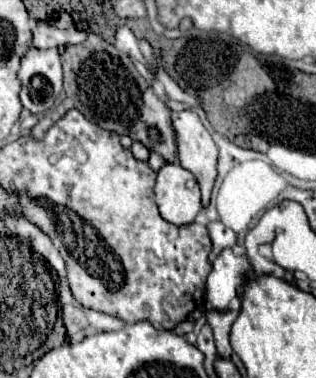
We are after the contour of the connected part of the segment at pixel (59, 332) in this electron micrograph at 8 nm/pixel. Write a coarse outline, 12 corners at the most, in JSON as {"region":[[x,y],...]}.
{"region":[[59,317],[55,323],[49,343],[61,345],[67,341],[67,329],[63,319]]}

